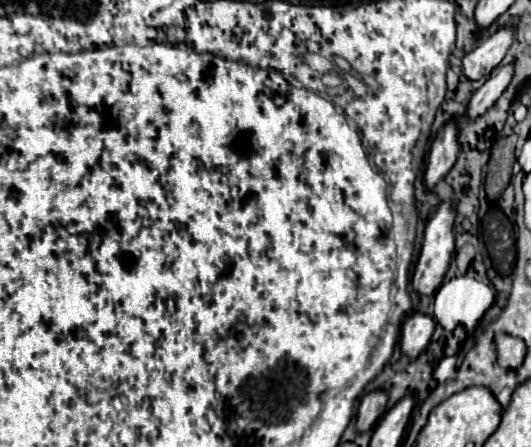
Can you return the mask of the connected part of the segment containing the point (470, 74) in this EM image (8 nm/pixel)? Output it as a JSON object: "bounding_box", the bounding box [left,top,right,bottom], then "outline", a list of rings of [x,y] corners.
{"bounding_box":[462,24,514,80],"outline":[[[506,24],[506,26],[498,28],[492,36],[484,38],[462,60],[462,68],[464,68],[466,78],[478,80],[482,76],[488,76],[502,62],[512,40],[514,40],[514,24]]]}

